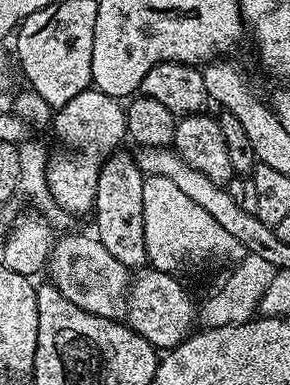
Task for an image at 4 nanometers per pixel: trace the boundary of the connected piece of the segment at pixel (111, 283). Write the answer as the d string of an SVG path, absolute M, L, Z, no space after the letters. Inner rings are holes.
M81 233L58 236L53 242L53 250L47 264L48 280L75 307L91 311L91 315L106 317L112 321L124 318L127 313L127 298L131 284L130 270L119 259L107 252L107 247L96 236L84 237Z

